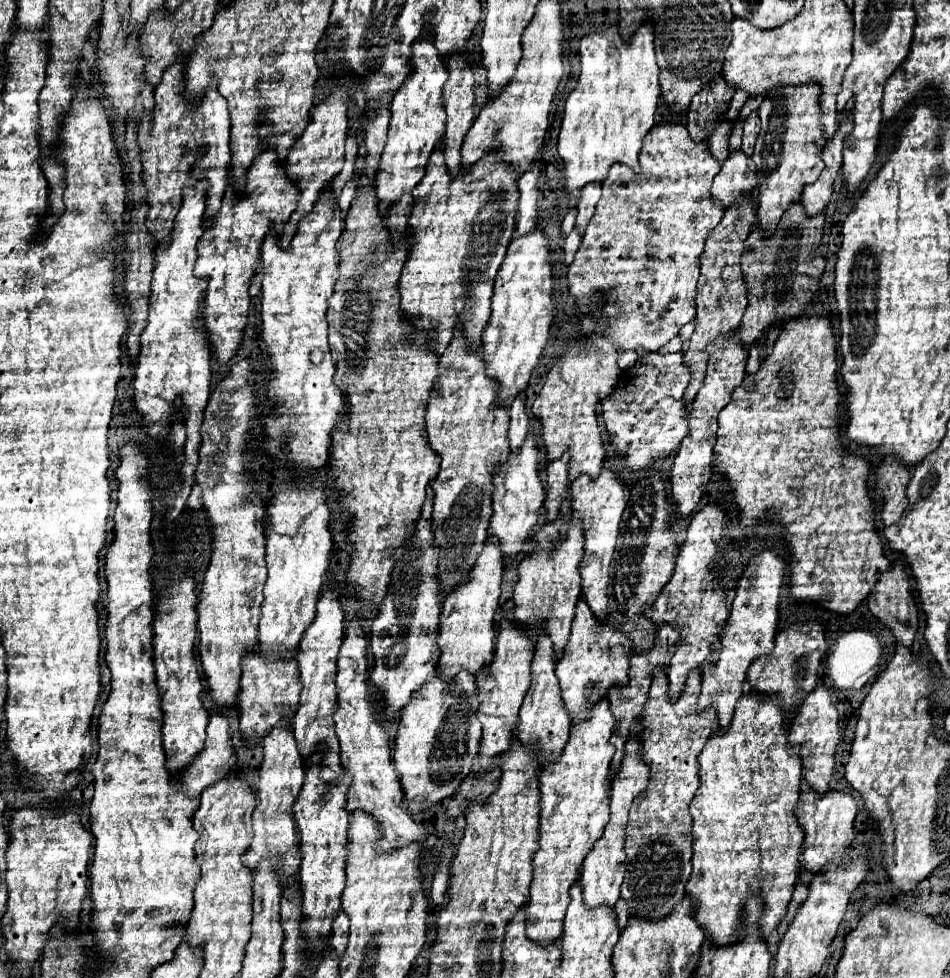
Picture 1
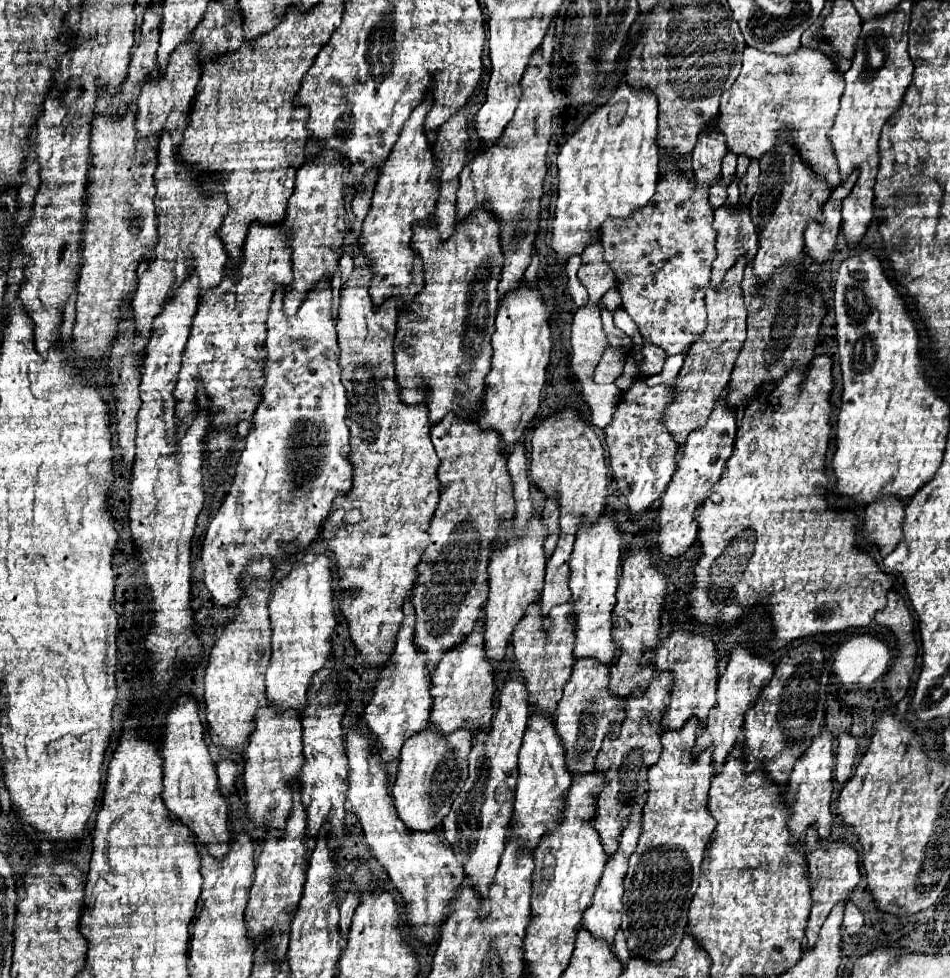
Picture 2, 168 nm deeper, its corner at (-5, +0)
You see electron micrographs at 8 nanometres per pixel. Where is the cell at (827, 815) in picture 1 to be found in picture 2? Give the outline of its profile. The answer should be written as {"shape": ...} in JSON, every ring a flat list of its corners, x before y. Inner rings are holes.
{"shape":[[810,829,806,833,804,841,804,857,810,873,810,895,812,895,812,909,810,909,810,919,808,919,808,929,806,929,806,941,808,947,814,947,818,941,818,933,830,911,834,909,836,903,848,901,852,891,860,883,860,871,858,871,858,853,848,847,842,841,834,841,832,837,828,841,820,841,816,837,816,831]]}

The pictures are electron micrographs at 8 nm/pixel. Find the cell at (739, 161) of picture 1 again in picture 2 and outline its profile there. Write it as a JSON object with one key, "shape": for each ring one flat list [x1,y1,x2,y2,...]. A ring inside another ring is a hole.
{"shape":[[720,207,714,211,714,229,716,229,716,251,718,257,712,263,712,281,714,289,720,287,724,275,730,267,736,265,740,257,746,257,750,263,758,253,758,235,750,221,750,209,738,207,728,209]]}

